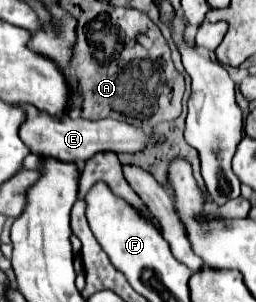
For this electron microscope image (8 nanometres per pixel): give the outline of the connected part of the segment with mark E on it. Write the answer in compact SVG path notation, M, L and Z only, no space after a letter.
M17 105L25 111L25 121L19 127L21 141L31 149L31 153L41 153L47 157L55 157L59 161L73 161L77 165L83 165L89 157L93 157L99 151L115 151L115 153L137 153L143 151L149 145L149 135L141 127L133 127L123 121L115 119L99 119L99 121L87 121L87 119L73 119L67 115L49 115L33 105Z

